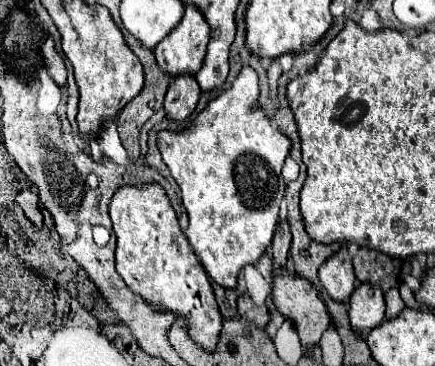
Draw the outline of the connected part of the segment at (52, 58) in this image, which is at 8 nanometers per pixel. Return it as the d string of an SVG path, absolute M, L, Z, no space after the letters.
M46 38L46 42L42 44L42 58L46 62L46 68L48 68L48 74L52 76L52 80L58 84L58 86L66 86L66 64L64 60L60 58L60 54L56 52L54 48L54 38Z

